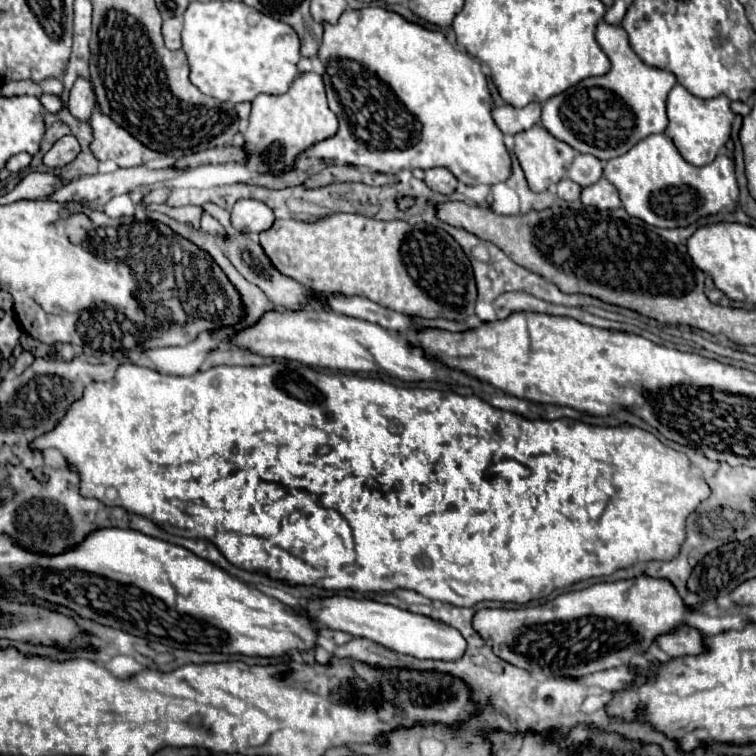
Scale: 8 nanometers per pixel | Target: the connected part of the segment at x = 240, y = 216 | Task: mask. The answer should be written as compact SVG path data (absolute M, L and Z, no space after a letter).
M239 199L231 209L231 223L243 233L261 233L273 225L273 211L257 199Z

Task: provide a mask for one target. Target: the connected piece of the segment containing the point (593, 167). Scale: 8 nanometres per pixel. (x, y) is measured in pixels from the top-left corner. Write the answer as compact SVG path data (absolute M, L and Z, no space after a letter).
M577 153L569 171L567 171L567 177L573 179L575 183L579 183L581 187L589 187L593 183L597 183L603 175L603 161L599 161L597 157L593 155L581 155Z

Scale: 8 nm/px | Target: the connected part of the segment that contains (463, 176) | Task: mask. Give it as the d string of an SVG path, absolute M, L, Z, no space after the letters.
M367 7L367 9L359 9L359 11L345 11L339 19L337 25L323 25L325 33L323 33L323 43L319 49L319 59L325 65L325 89L327 89L327 99L329 99L329 109L337 115L339 119L339 131L335 137L329 137L317 145L313 145L309 151L305 151L303 157L323 157L323 159L335 159L339 163L349 163L355 167L369 167L373 171L379 173L397 173L401 169L431 169L431 167L445 167L449 169L461 183L465 185L495 185L501 181L507 181L511 175L511 155L503 143L503 133L501 129L495 125L493 117L491 117L491 109L495 107L495 101L489 93L489 85L487 85L487 77L481 71L481 63L473 57L469 57L465 51L457 51L441 31L429 31L421 25L409 23L405 21L401 15L391 13L387 9L381 7Z

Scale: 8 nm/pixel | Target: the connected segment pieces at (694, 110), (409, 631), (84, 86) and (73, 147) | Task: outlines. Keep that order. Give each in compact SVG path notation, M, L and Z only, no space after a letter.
M675 85L667 97L667 115L669 115L669 127L667 135L675 143L677 151L681 157L695 165L703 167L711 163L717 155L717 151L727 143L731 135L731 123L733 123L733 111L731 111L731 101L725 95L719 95L715 99L699 99L691 95L683 85Z
M327 597L327 599L311 599L309 609L303 609L315 623L351 633L353 637L365 637L371 639L387 649L393 649L397 653L413 655L417 659L437 659L437 661L459 661L467 651L465 637L455 629L441 621L435 621L425 615L415 615L411 611L377 603L371 599L353 599L353 597Z
M77 77L75 85L71 87L67 107L79 121L89 121L91 119L91 111L95 107L95 95L93 95L91 83L85 77Z
M65 135L61 137L53 149L43 157L43 163L49 167L49 169L61 169L65 165L69 165L75 157L79 155L79 143L73 135Z

